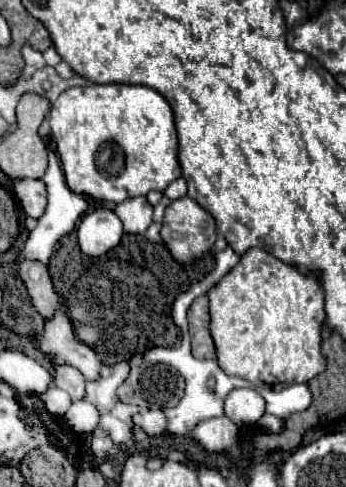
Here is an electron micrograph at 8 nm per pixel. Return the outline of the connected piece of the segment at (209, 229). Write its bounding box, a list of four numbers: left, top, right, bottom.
[161,197,217,265]

